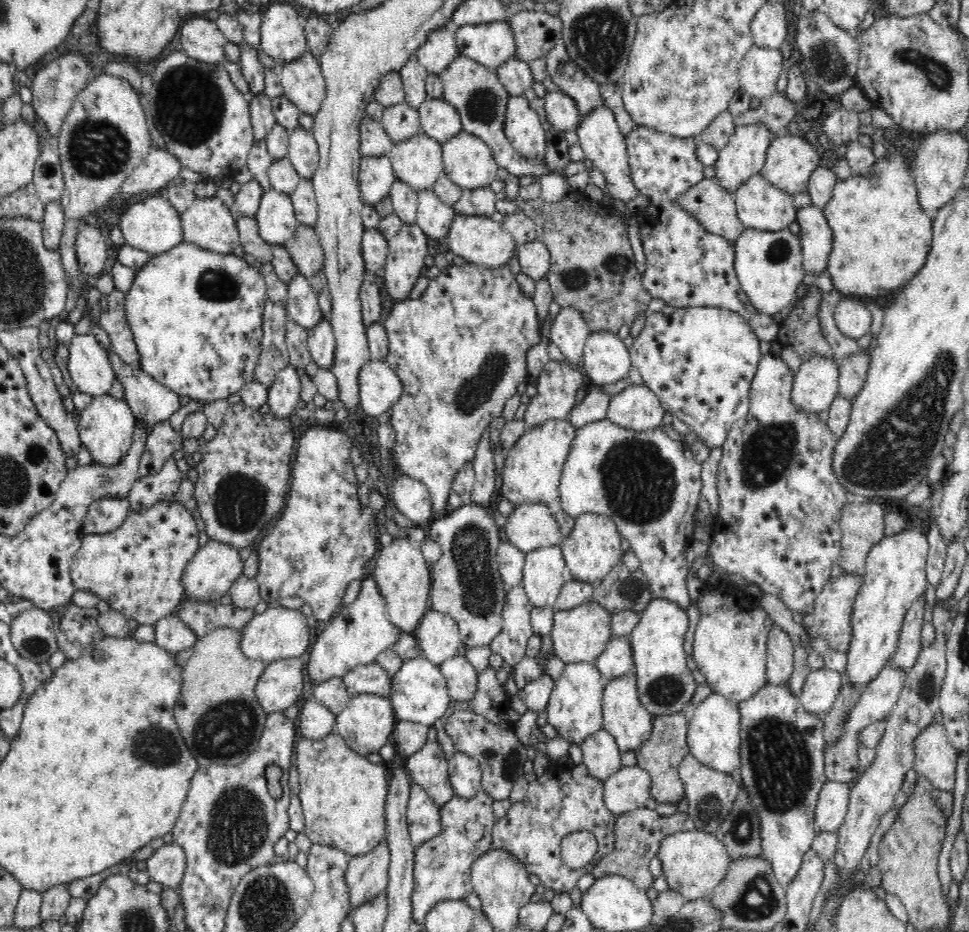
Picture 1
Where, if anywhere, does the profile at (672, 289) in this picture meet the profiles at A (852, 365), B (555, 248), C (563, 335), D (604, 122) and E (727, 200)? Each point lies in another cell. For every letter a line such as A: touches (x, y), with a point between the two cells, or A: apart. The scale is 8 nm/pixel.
A: apart
B: touches (645, 288)
C: apart
D: touches (629, 166)
E: touches (693, 216)

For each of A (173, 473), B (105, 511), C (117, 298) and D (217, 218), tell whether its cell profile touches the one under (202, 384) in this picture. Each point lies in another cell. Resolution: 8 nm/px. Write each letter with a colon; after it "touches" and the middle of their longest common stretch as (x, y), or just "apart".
A: apart
B: apart
C: touches (131, 330)
D: touches (206, 249)

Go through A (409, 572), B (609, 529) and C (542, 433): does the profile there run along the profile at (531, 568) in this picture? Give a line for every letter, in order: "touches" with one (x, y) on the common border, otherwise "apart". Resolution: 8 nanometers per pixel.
A: apart
B: touches (562, 555)
C: apart

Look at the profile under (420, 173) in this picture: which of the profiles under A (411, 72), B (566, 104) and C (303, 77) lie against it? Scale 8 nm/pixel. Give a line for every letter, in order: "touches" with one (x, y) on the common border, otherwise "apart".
A: apart
B: apart
C: apart

